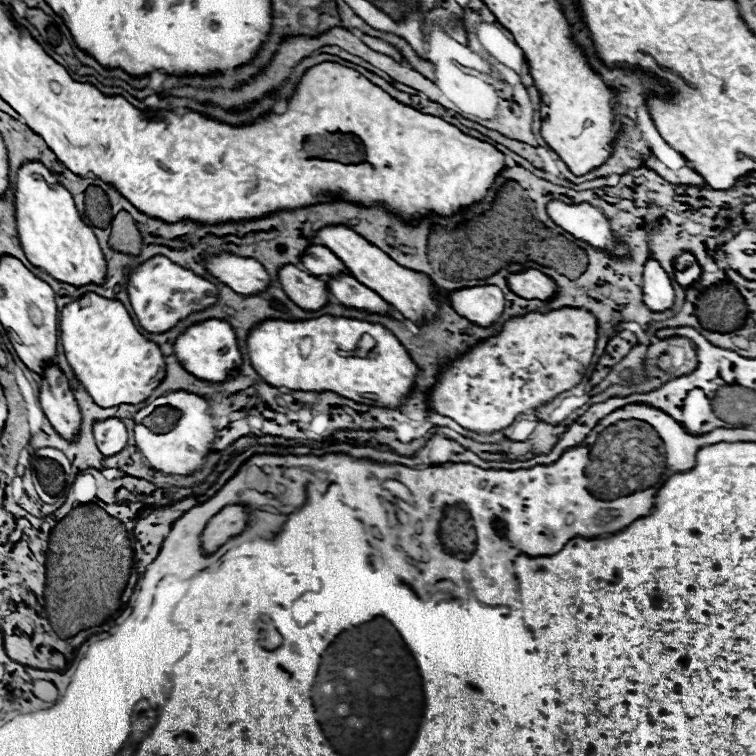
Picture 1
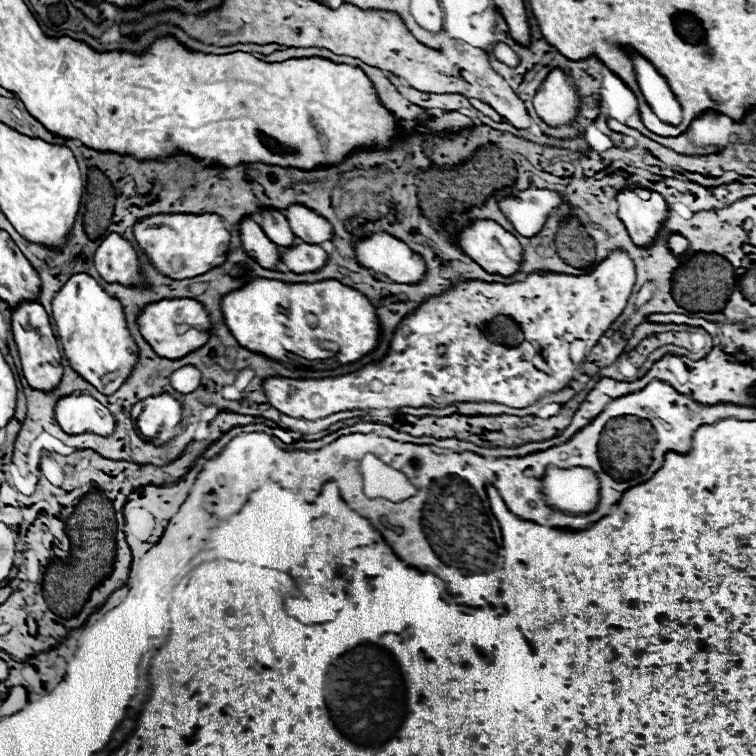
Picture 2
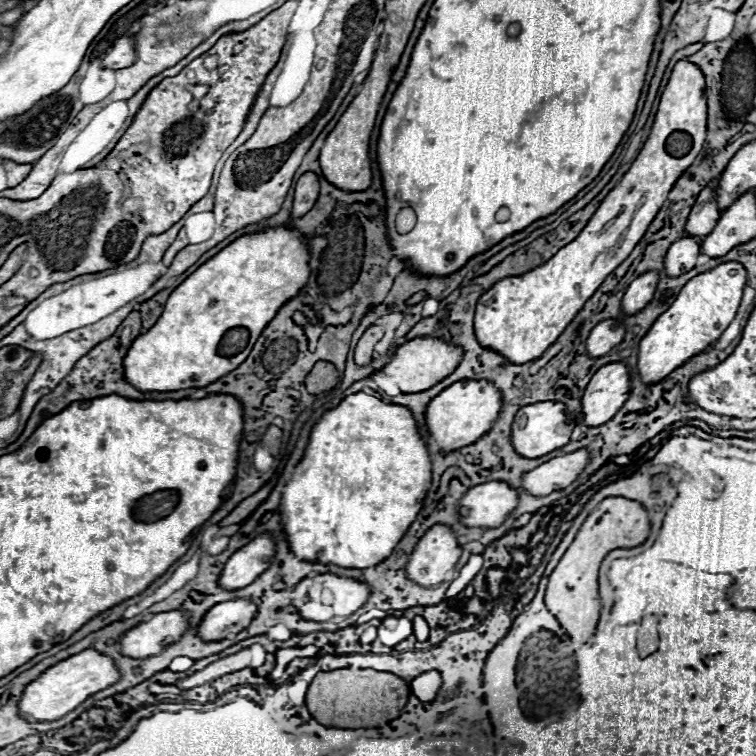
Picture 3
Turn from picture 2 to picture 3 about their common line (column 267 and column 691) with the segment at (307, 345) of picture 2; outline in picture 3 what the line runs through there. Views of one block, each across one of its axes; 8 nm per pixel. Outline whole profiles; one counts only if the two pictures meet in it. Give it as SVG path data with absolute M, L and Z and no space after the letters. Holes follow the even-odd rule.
M740 262L718 264L716 268L688 280L674 304L664 314L660 314L660 318L640 342L638 372L642 382L660 382L660 378L666 378L672 370L676 370L676 366L682 366L688 358L700 354L700 350L706 350L712 342L716 342L734 320L744 286L746 268Z

